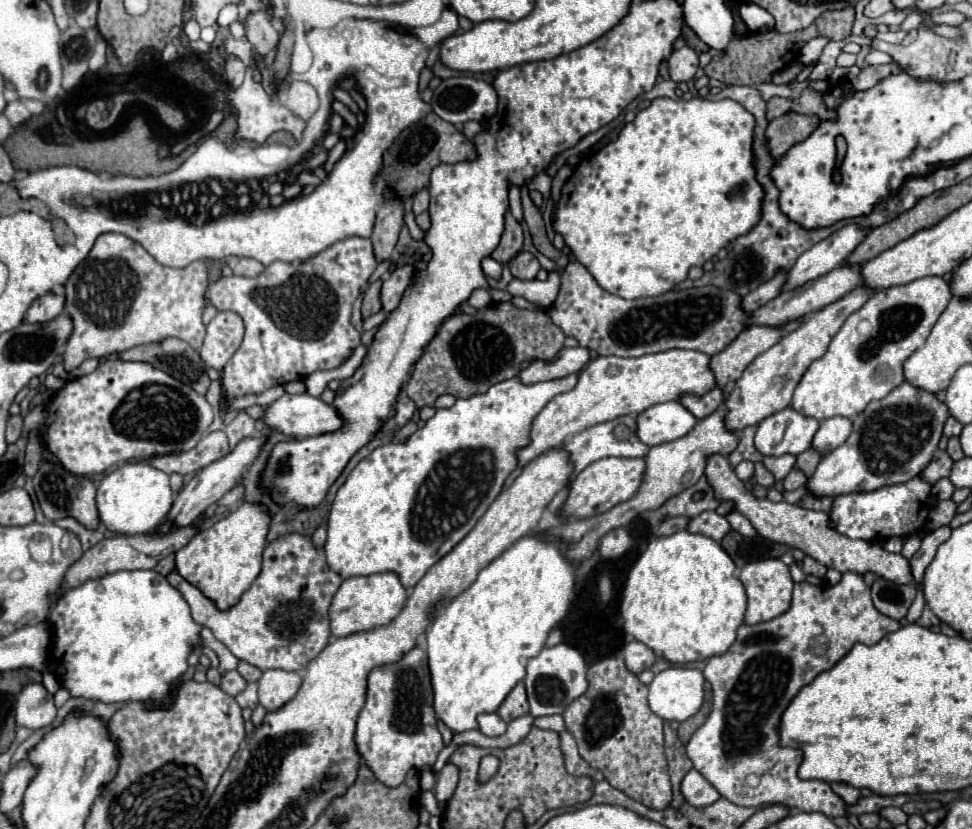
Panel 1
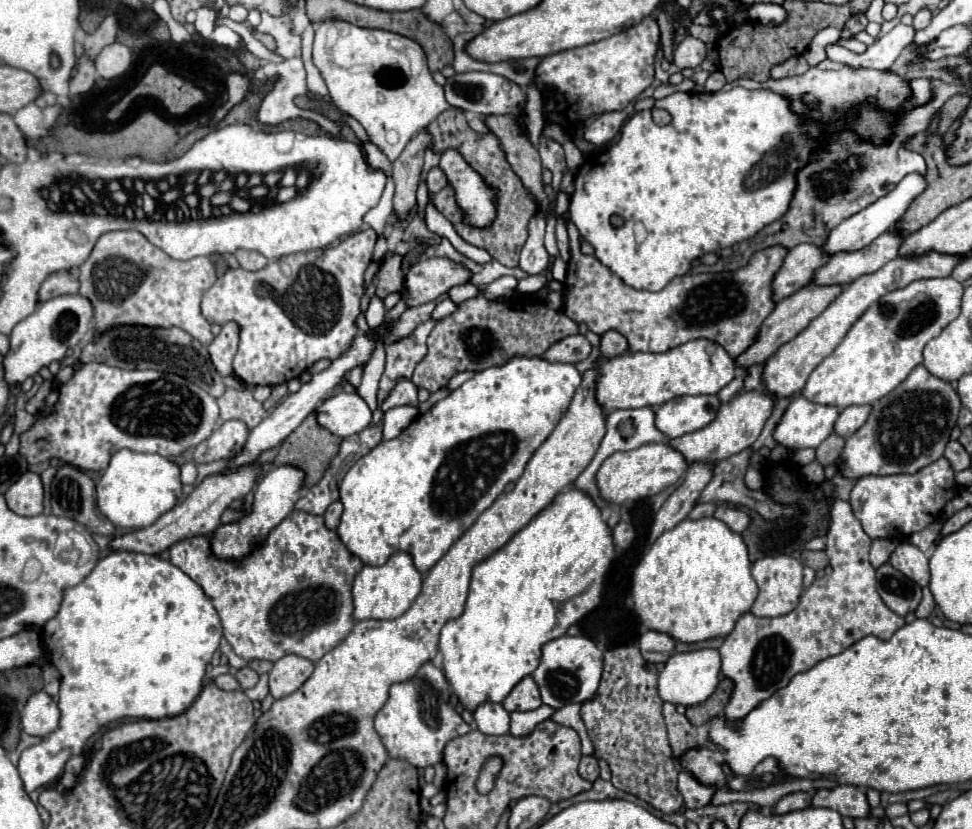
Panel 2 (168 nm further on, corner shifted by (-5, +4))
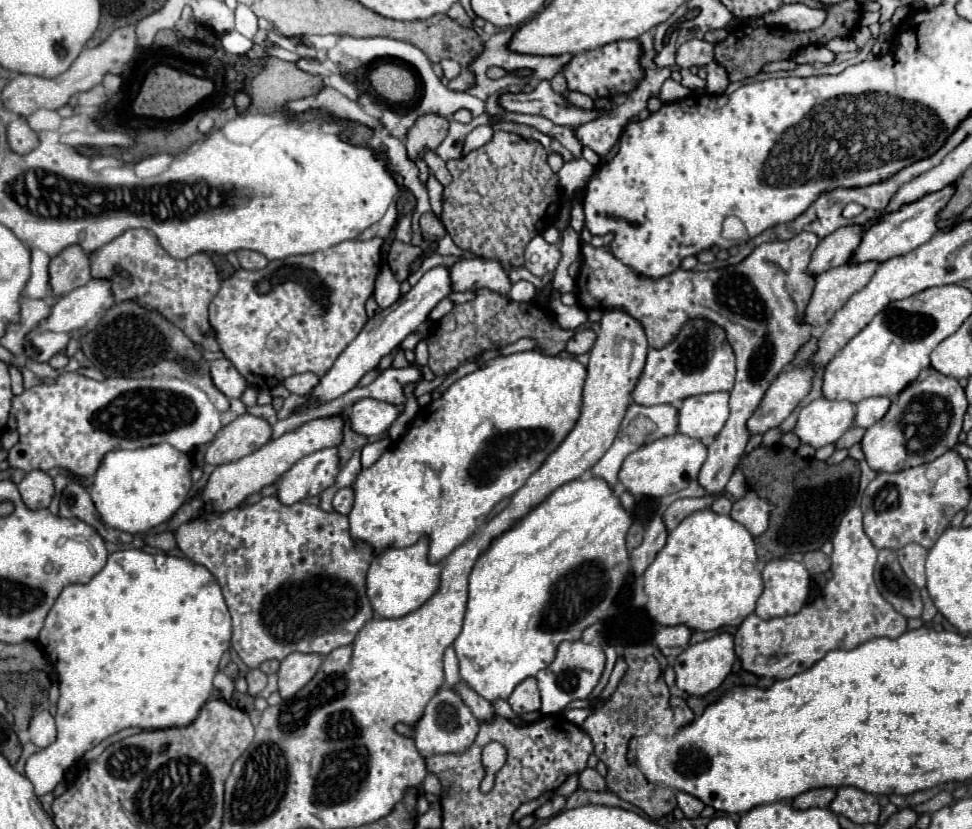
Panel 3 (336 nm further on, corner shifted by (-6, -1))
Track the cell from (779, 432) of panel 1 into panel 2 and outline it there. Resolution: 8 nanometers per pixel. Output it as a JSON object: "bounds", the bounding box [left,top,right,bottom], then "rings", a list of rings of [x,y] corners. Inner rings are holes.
{"bounds":[774,397,840,449],"rings":[[[796,397],[788,405],[782,421],[774,429],[774,439],[786,449],[818,447],[834,433],[840,409],[834,405],[814,405],[806,397]]]}

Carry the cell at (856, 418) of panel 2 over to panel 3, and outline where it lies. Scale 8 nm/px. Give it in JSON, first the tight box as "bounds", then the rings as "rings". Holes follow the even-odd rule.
{"bounds":[855,398,891,430],"rings":[[[867,398],[863,402],[855,404],[855,426],[867,430],[875,422],[883,418],[883,414],[889,410],[891,400],[889,398]]]}

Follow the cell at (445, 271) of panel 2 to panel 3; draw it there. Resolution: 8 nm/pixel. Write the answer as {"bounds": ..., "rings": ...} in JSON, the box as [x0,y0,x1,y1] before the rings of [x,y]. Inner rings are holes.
{"bounds":[449,260,511,296],"rings":[[[459,260],[449,266],[449,278],[453,292],[487,288],[507,296],[511,290],[511,282],[497,260]]]}

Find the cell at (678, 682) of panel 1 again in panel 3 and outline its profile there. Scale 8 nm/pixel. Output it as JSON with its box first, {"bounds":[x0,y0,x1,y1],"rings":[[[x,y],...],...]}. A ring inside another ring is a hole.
{"bounds":[673,634,735,696],"rings":[[[717,634],[709,640],[703,640],[695,646],[689,646],[685,652],[681,652],[673,664],[675,668],[675,686],[689,694],[689,696],[705,696],[713,692],[715,688],[721,686],[725,676],[731,672],[735,662],[735,652],[733,652],[733,636],[729,634]]]}

